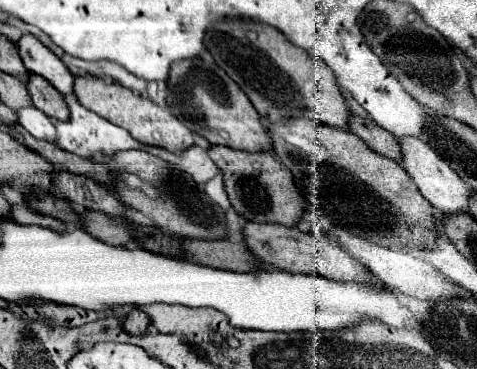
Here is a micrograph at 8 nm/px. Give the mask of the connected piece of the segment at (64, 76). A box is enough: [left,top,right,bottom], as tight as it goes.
[17,33,73,95]

